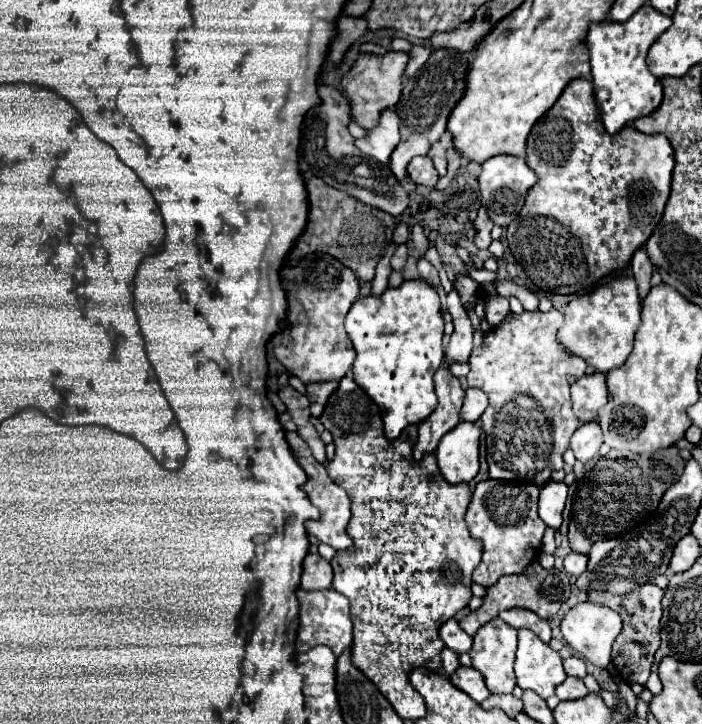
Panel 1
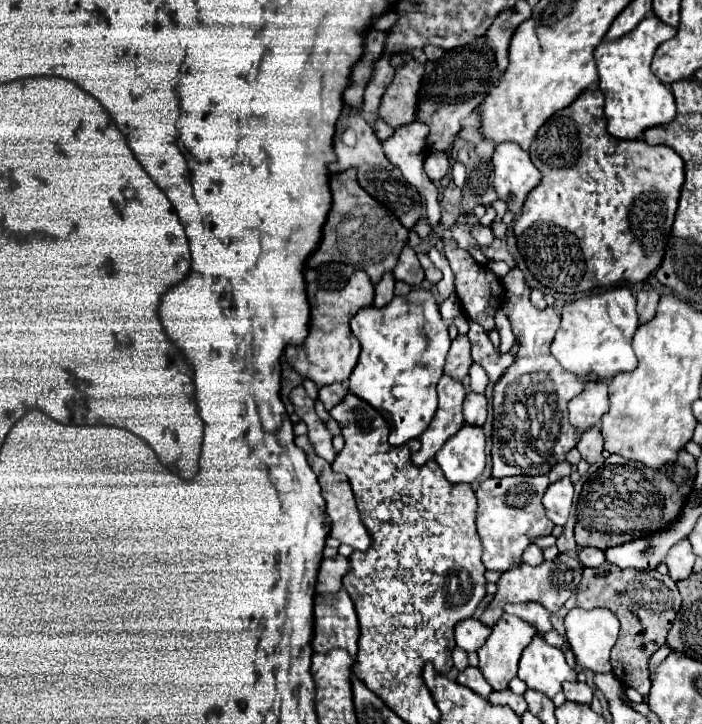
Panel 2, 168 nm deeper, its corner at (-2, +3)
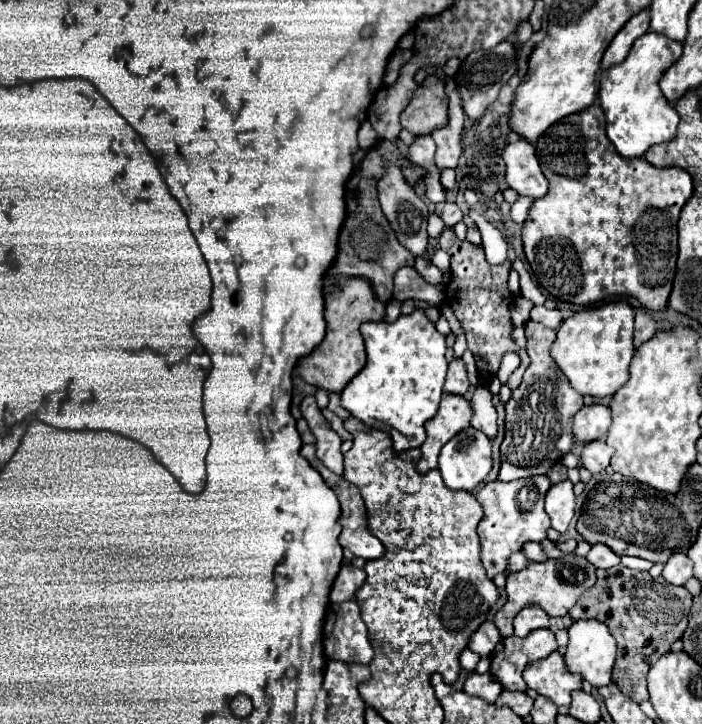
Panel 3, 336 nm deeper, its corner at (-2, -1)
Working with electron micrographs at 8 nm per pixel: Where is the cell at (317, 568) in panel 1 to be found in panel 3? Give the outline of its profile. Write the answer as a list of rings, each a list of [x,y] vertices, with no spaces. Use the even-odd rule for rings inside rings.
[[[342,566],[336,582],[334,582],[334,588],[332,588],[332,594],[330,594],[330,600],[332,602],[346,602],[346,600],[352,600],[356,590],[364,584],[366,580],[366,572],[356,568],[356,566]]]

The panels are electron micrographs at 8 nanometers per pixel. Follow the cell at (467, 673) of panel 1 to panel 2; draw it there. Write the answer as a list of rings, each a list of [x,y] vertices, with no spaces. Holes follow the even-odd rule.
[[[468,666],[466,670],[462,670],[458,674],[458,682],[462,686],[468,686],[472,688],[476,694],[480,694],[482,698],[488,698],[488,694],[492,692],[492,686],[486,682],[486,678],[482,676],[480,668],[474,668],[474,666]]]

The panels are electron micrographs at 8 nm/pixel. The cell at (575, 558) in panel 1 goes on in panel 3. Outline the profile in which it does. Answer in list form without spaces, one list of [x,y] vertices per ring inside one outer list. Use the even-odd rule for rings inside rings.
[[[594,544],[586,556],[596,568],[612,568],[620,564],[620,556],[614,554],[606,544]]]

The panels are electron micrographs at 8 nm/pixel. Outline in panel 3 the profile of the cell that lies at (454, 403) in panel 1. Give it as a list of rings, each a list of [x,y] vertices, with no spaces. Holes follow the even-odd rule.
[[[442,394],[440,410],[436,412],[434,418],[426,422],[426,440],[420,448],[422,458],[416,464],[416,470],[420,474],[426,474],[428,470],[438,468],[440,448],[458,432],[466,430],[470,426],[470,418],[472,418],[472,408],[464,396]]]

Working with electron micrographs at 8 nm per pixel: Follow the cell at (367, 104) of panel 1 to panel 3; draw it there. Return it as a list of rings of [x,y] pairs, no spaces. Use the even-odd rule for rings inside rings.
[[[428,76],[416,90],[412,102],[402,112],[402,128],[416,136],[432,134],[432,130],[448,124],[448,98],[444,84],[436,76]]]

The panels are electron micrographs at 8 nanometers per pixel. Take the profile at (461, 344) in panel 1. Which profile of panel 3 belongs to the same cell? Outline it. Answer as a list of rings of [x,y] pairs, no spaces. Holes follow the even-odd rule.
[[[452,360],[448,366],[448,374],[446,374],[446,384],[444,384],[444,392],[450,394],[466,394],[470,388],[468,378],[466,378],[466,368],[462,360]]]

